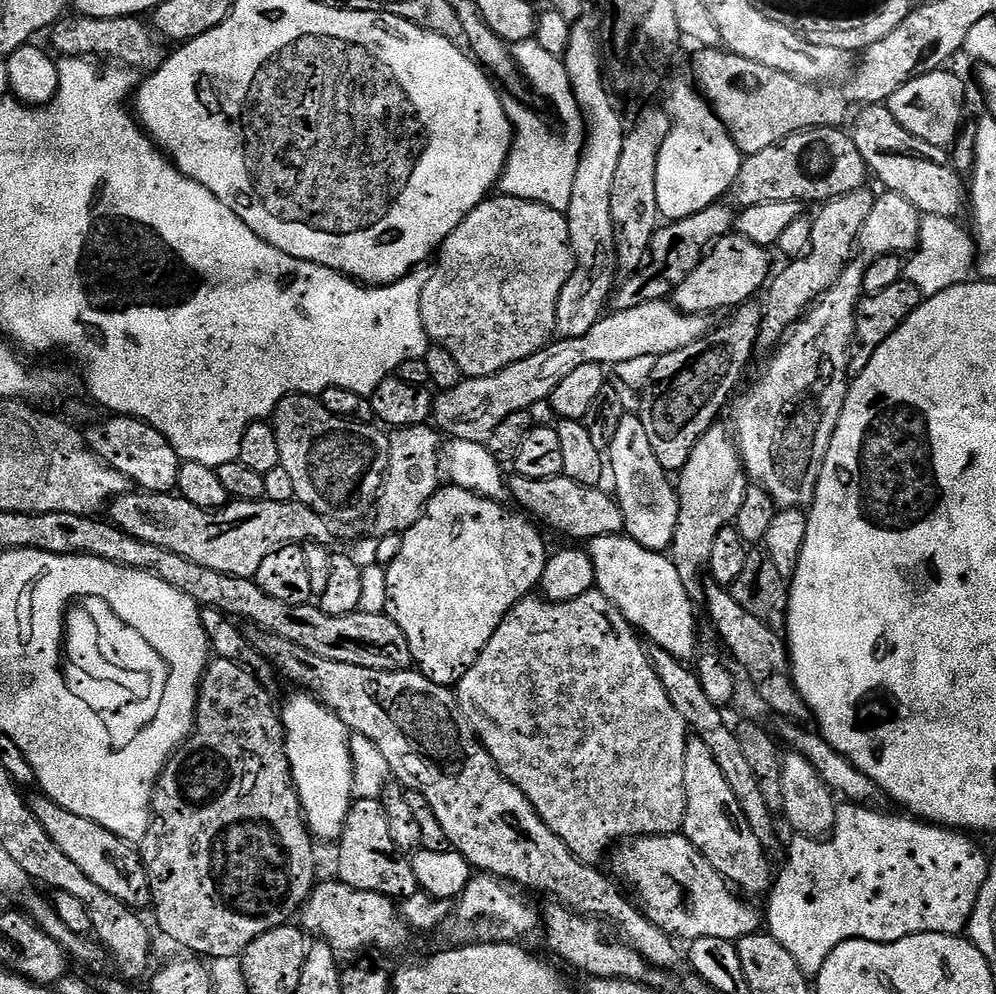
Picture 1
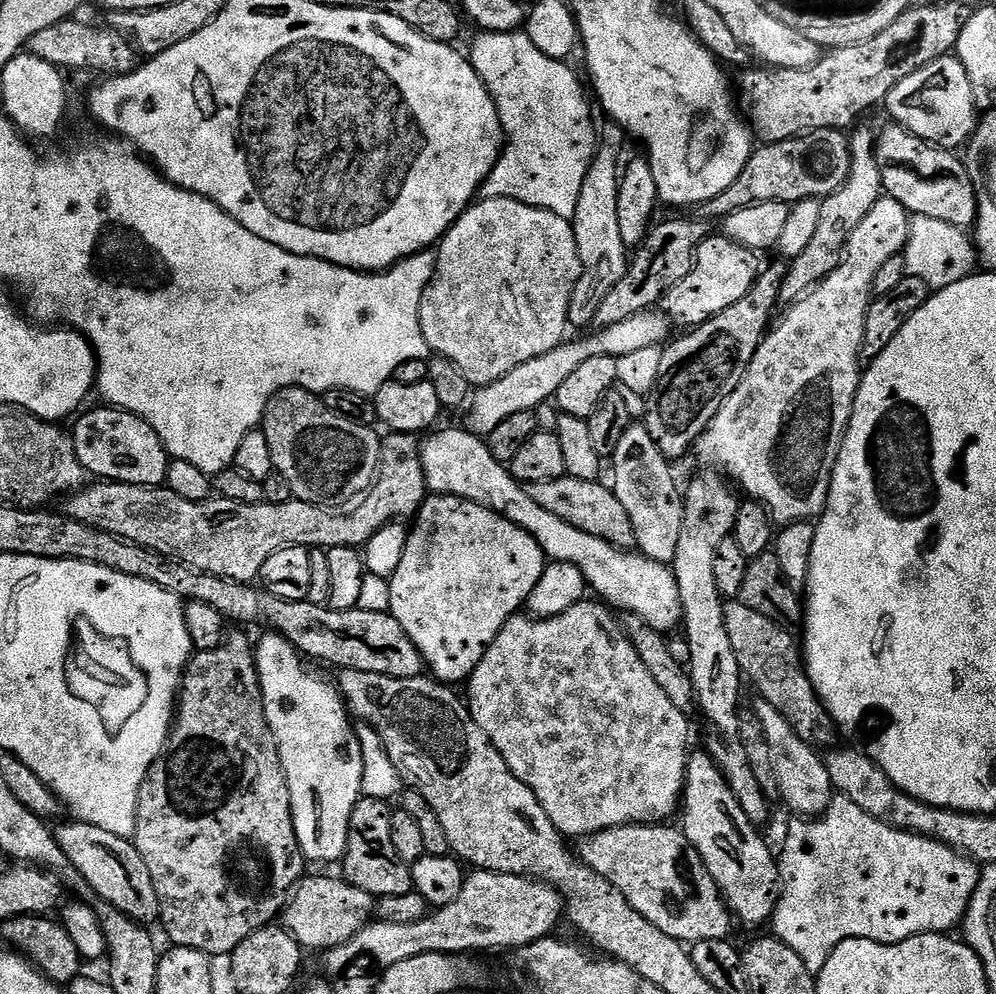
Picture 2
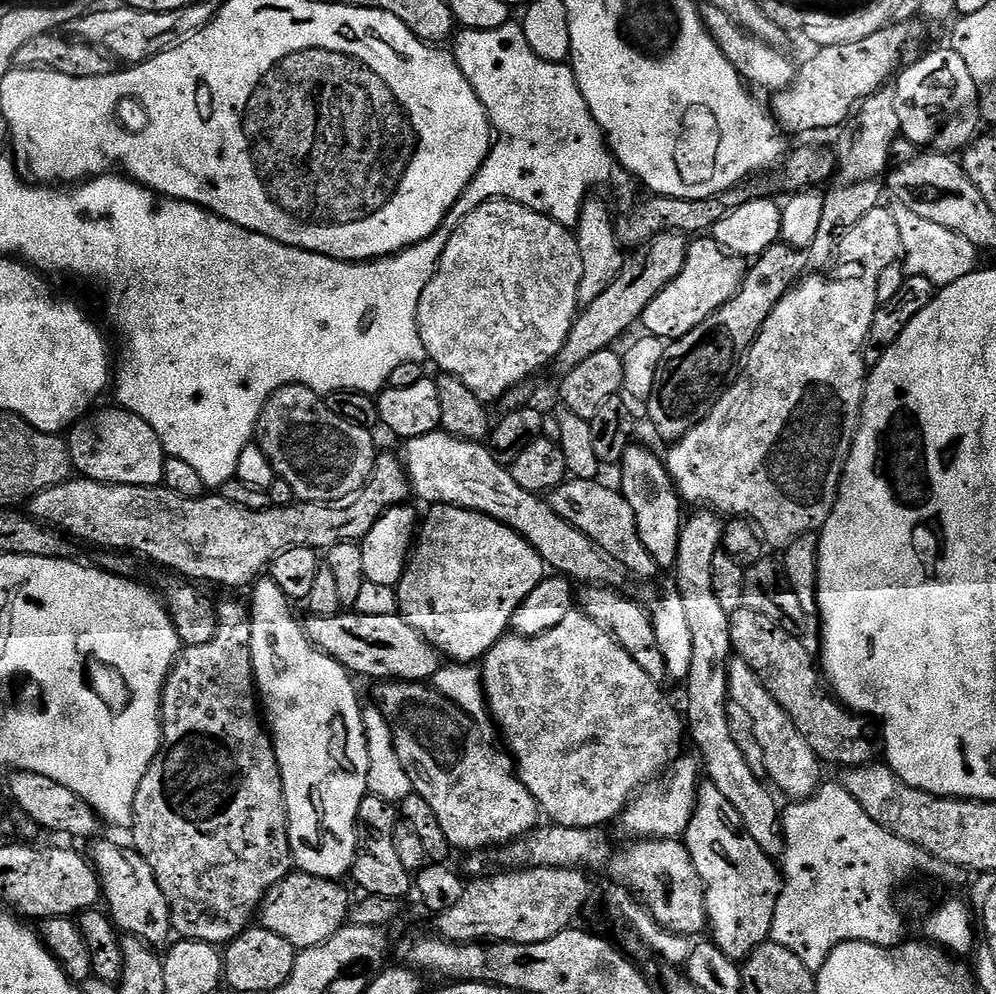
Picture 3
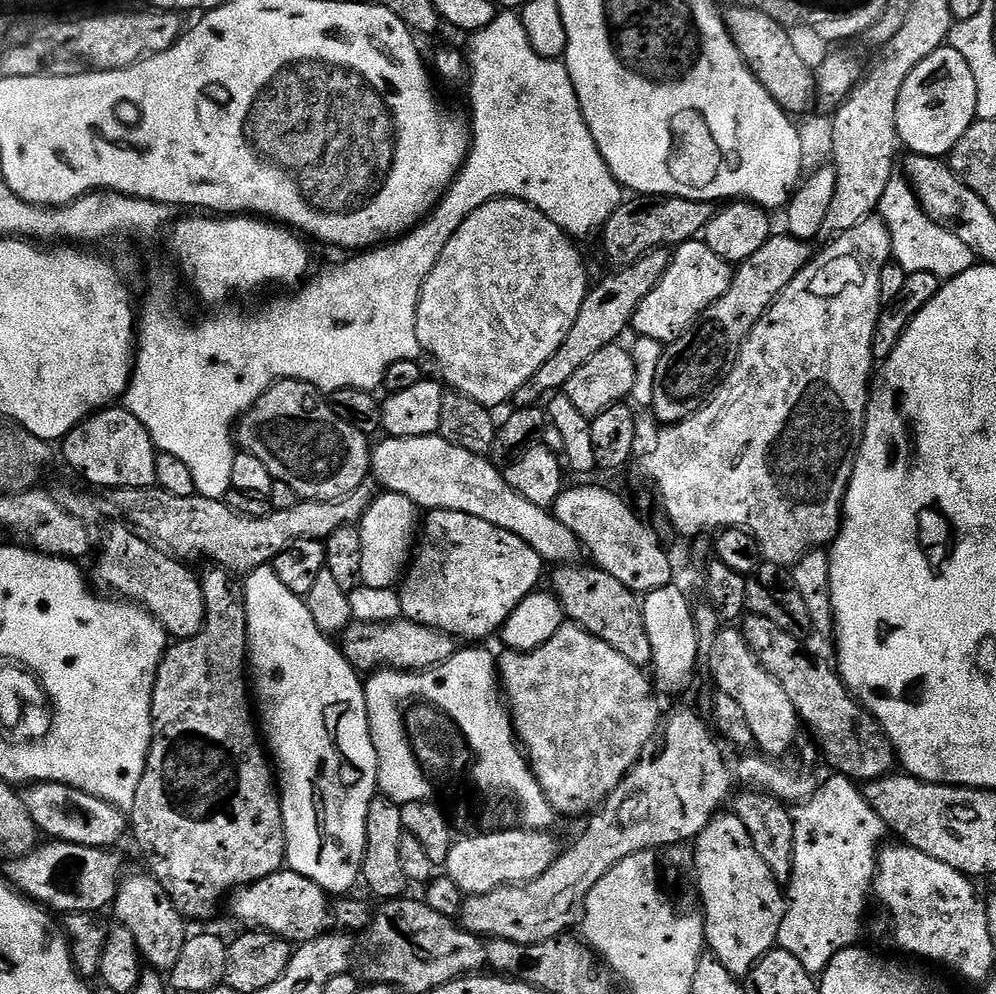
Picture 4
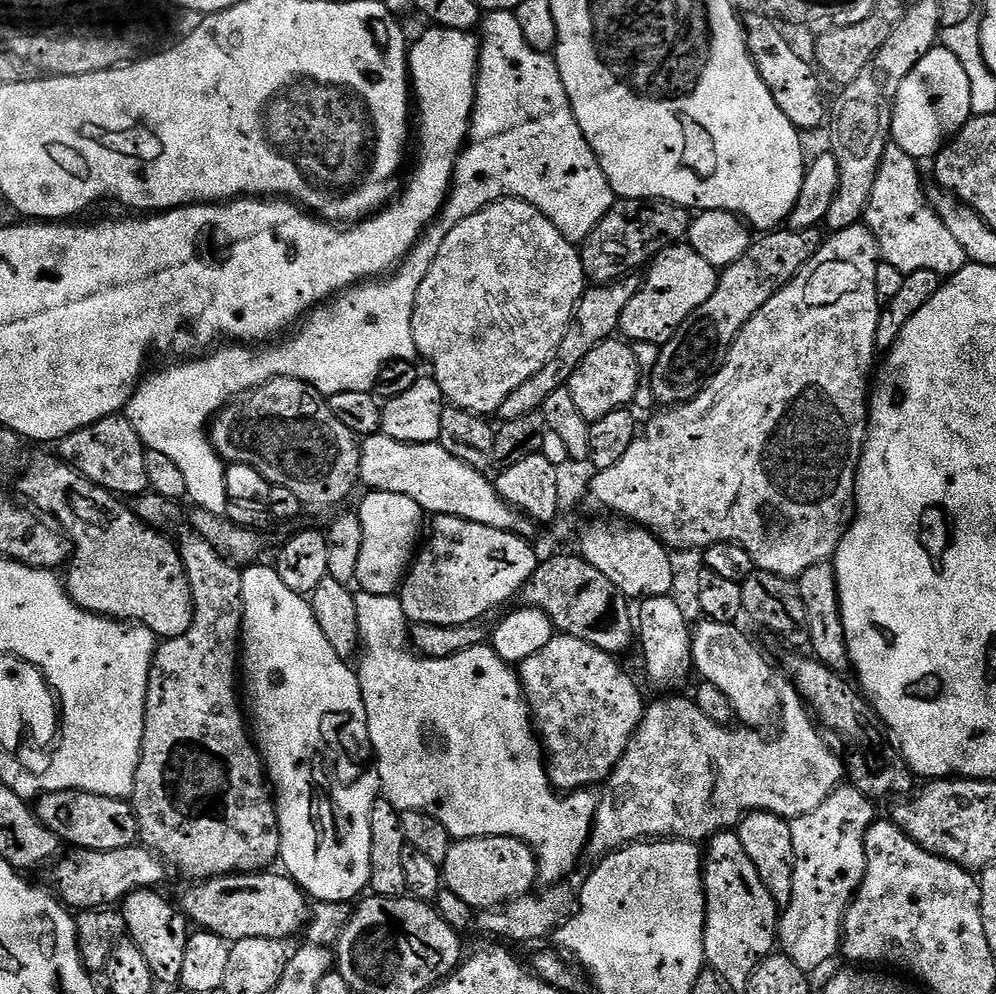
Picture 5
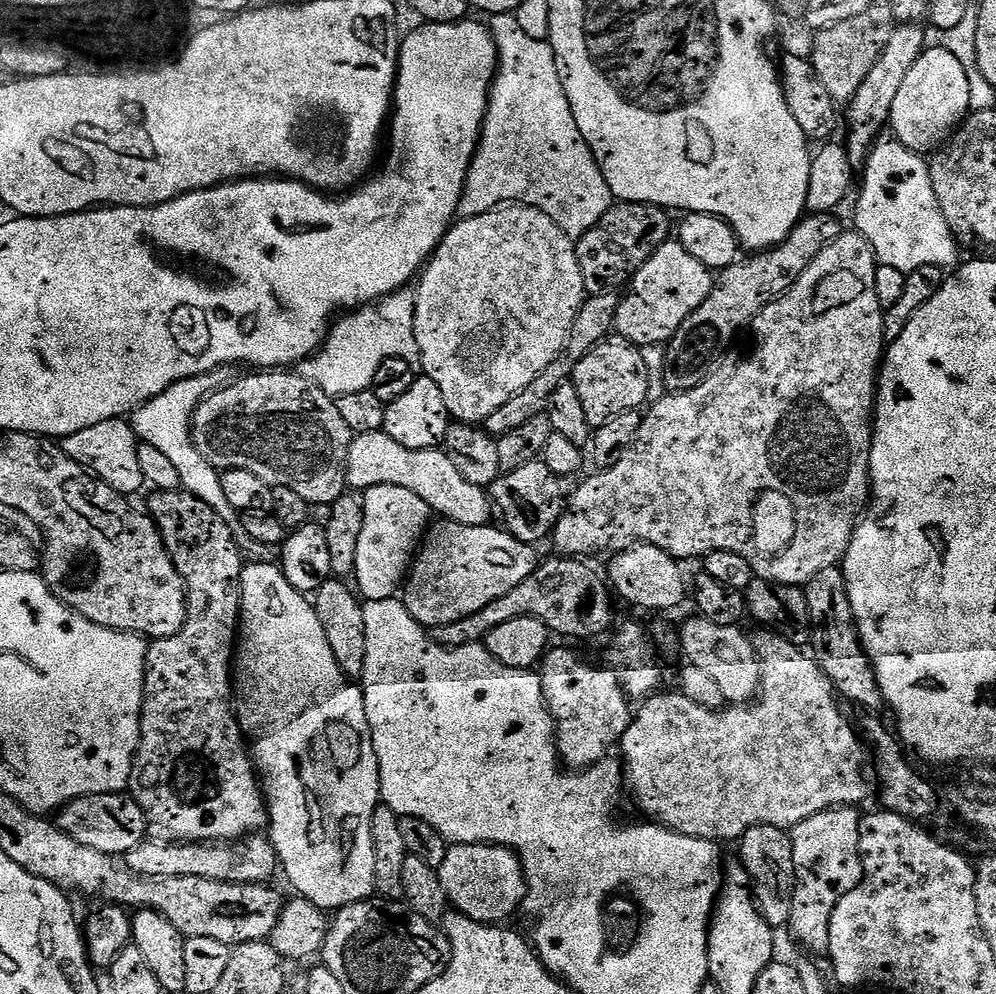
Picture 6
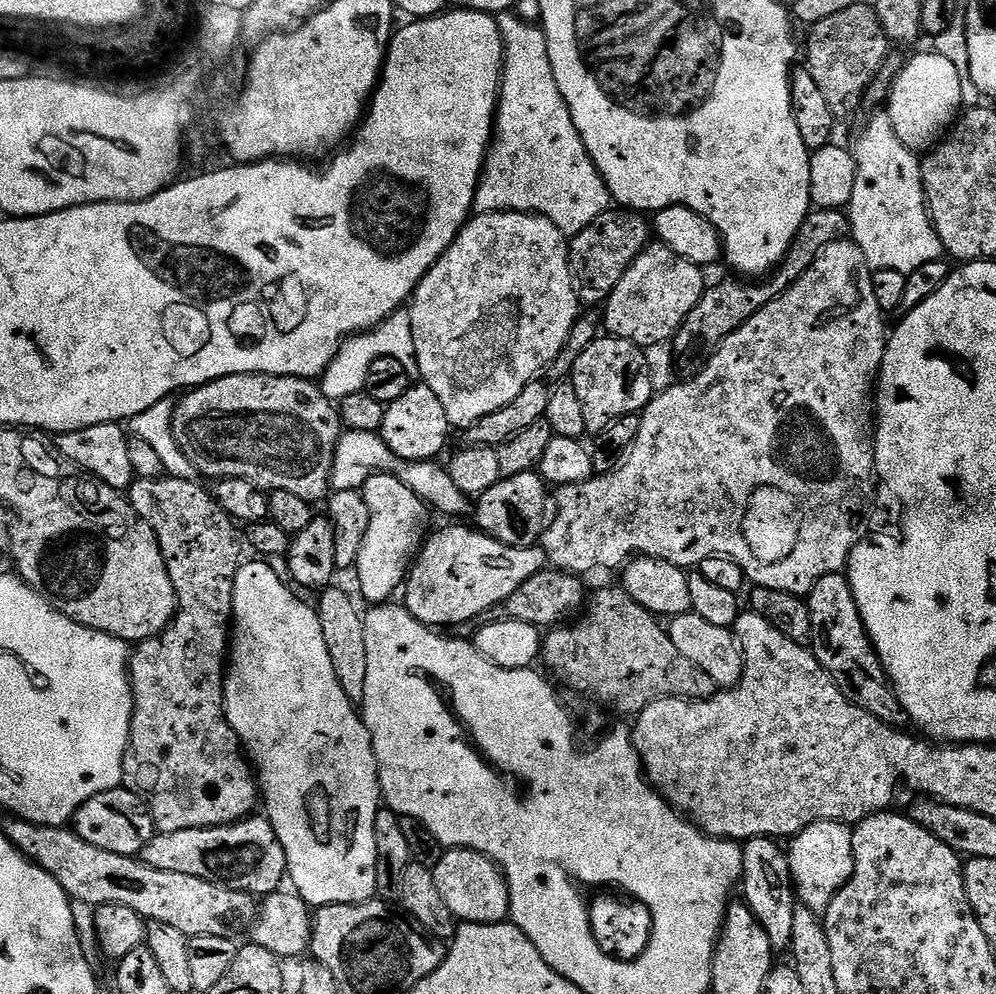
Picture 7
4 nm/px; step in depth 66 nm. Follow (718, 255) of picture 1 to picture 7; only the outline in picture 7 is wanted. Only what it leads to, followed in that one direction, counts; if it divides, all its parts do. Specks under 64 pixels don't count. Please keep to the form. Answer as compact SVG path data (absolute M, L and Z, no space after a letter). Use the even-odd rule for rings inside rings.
M659 242L649 243L642 254L622 274L618 286L608 295L603 305L602 328L607 335L617 336L646 349L655 344L666 344L686 322L690 310L704 297L706 281L701 265L686 262L674 250Z

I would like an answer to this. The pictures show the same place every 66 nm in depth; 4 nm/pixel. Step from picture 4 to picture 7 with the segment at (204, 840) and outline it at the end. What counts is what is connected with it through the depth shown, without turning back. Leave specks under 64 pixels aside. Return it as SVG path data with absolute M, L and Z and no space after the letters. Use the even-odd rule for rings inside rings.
M167 474L159 480L135 479L126 493L126 499L132 509L138 513L154 530L160 543L164 560L168 564L170 580L174 582L176 591L176 619L168 625L162 634L149 640L141 640L135 645L130 656L128 675L132 677L132 736L128 740L128 749L124 755L124 783L123 787L143 797L152 812L156 832L173 832L174 830L190 830L191 828L213 828L223 824L232 824L236 820L245 819L257 811L258 808L258 780L254 769L234 734L230 722L224 713L224 677L226 675L226 657L230 652L230 625L232 622L232 595L234 582L245 559L246 544L242 539L241 529L237 521L227 516L222 506L211 491L208 492L196 480L180 480L176 476Z

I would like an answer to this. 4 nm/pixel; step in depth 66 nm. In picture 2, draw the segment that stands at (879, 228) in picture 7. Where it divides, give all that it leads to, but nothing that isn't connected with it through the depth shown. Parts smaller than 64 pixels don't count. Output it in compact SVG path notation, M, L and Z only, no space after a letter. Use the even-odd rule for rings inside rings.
M911 217L908 245L904 247L902 255L905 273L922 278L929 290L954 286L954 282L962 282L978 268L978 253L973 237L963 228L950 226L950 222L938 222L938 218Z

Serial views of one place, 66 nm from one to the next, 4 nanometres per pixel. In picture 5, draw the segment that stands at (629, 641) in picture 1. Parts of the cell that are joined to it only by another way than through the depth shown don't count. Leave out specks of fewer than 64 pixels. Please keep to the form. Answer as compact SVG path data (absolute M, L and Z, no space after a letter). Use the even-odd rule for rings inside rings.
M556 634L542 646L542 650L538 650L538 654L530 654L530 658L518 665L520 687L524 690L535 731L546 753L548 777L557 790L569 793L596 786L592 784L603 785L624 757L626 746L642 722L646 699L632 681L631 674L623 672L616 660L619 659L613 653L604 652L590 642L582 642L582 638Z

